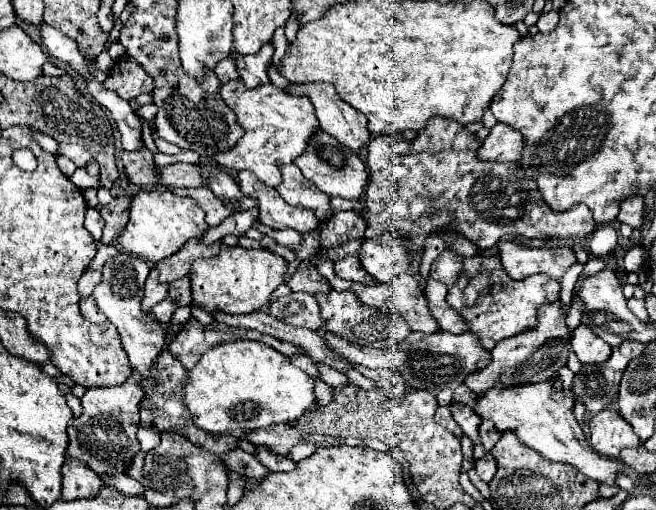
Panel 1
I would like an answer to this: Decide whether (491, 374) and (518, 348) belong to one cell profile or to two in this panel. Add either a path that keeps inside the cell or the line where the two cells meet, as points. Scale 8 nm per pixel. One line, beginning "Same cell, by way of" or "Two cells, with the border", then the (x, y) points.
Same cell, by way of (508, 363)

